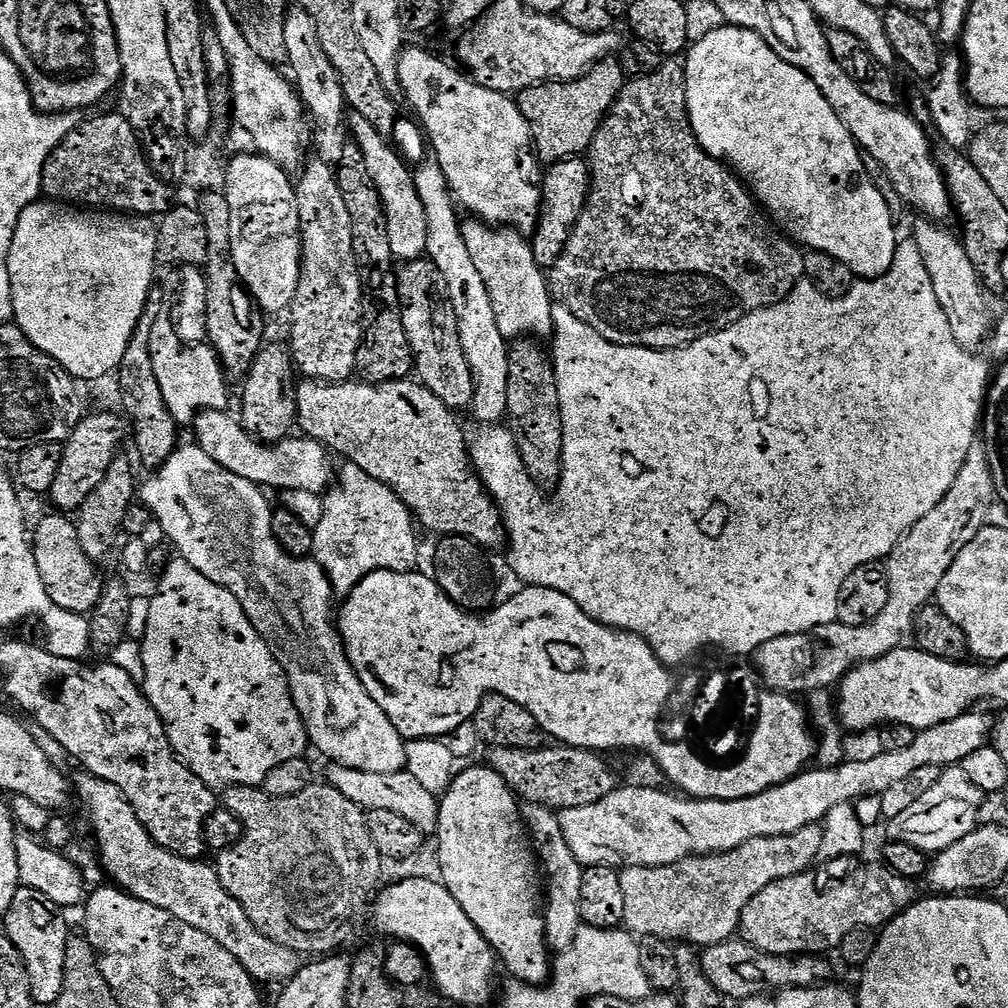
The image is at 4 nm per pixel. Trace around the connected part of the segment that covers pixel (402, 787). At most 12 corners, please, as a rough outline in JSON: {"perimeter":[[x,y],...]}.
{"perimeter":[[341,764],[327,783],[365,810],[390,810],[425,834],[440,800],[407,770],[370,774]]}

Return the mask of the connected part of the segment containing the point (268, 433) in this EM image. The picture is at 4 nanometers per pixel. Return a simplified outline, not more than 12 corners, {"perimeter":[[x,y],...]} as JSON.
{"perimeter":[[261,347],[244,396],[246,431],[269,445],[297,423],[294,365]]}

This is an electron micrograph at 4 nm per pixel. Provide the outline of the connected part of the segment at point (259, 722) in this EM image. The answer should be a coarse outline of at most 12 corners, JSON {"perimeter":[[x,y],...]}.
{"perimeter":[[183,558],[144,628],[142,691],[209,786],[309,751],[288,676]]}

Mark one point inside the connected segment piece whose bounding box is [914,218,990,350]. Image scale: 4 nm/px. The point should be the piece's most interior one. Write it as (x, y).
(960, 293)

